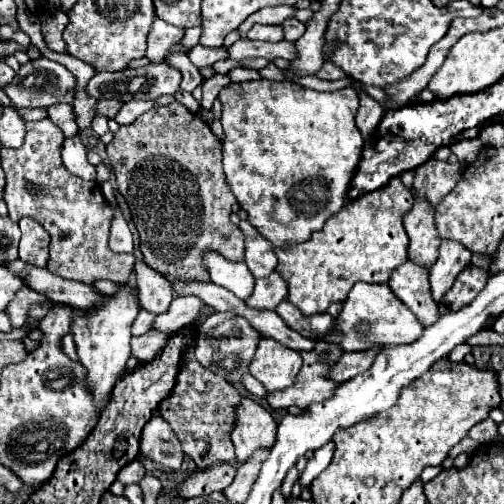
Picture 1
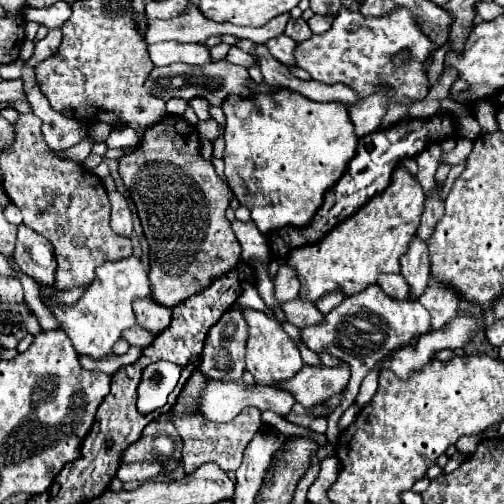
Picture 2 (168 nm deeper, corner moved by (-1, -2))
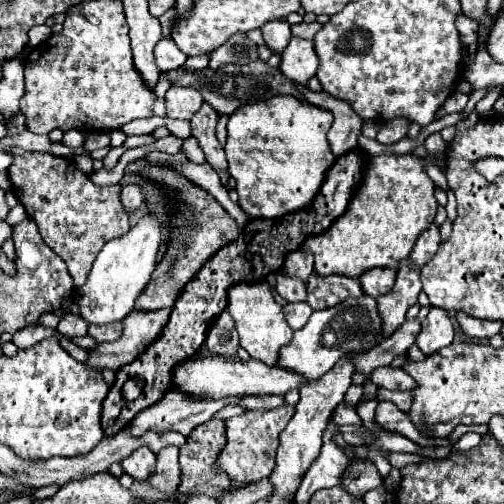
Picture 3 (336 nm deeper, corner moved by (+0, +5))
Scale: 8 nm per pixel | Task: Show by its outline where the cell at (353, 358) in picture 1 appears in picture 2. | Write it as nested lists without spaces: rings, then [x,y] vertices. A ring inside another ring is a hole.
[[[304,366],[298,376],[292,376],[290,380],[282,384],[272,384],[276,388],[282,388],[294,396],[296,402],[300,402],[306,410],[318,402],[328,400],[330,396],[342,392],[346,388],[346,382],[350,380],[350,366]]]

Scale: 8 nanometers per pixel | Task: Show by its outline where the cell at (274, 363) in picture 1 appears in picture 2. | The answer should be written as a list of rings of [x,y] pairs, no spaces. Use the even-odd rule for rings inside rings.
[[[242,308],[242,316],[248,324],[248,342],[246,342],[246,368],[252,372],[252,376],[262,382],[264,386],[274,384],[274,382],[284,382],[288,378],[292,378],[302,366],[302,358],[300,358],[300,350],[296,346],[296,342],[284,332],[284,328],[270,318],[266,312],[258,312],[258,310],[250,310],[250,308]]]

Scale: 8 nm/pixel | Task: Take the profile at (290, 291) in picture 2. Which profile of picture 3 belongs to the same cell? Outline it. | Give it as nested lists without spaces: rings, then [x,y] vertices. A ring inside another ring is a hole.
[[[303,251],[289,253],[287,259],[285,259],[285,265],[283,265],[281,273],[285,277],[297,277],[303,283],[307,283],[307,279],[313,273],[313,255],[311,253],[303,253]]]

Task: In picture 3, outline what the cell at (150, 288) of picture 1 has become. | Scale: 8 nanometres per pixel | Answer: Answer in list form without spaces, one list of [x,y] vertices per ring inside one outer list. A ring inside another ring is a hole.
[[[157,309],[157,311],[133,311],[123,321],[123,335],[113,343],[101,343],[89,353],[87,365],[95,369],[113,369],[117,371],[125,363],[137,359],[143,349],[153,343],[163,325],[169,321],[171,309]]]

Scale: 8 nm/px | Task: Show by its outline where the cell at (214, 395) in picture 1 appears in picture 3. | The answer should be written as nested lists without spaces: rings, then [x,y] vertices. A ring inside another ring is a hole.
[[[211,419],[187,435],[187,443],[181,447],[181,455],[179,455],[179,465],[181,465],[181,483],[177,489],[179,493],[197,493],[197,495],[209,495],[213,499],[219,499],[221,489],[231,487],[229,475],[225,471],[219,471],[217,467],[217,457],[221,455],[225,441],[227,441],[225,421],[221,419]]]

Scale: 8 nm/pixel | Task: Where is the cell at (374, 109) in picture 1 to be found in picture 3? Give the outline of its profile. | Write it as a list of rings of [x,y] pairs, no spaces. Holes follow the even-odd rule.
[[[275,19],[275,21],[265,23],[265,25],[261,27],[261,33],[263,33],[265,45],[267,45],[275,55],[281,55],[281,51],[287,47],[289,37],[291,37],[289,23],[287,23],[287,21],[281,21],[281,19]]]

